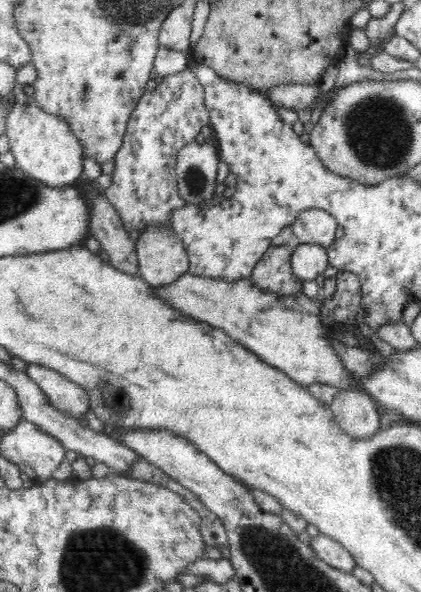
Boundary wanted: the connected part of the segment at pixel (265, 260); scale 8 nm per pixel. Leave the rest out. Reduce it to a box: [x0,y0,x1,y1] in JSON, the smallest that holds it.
[252,240,302,295]

